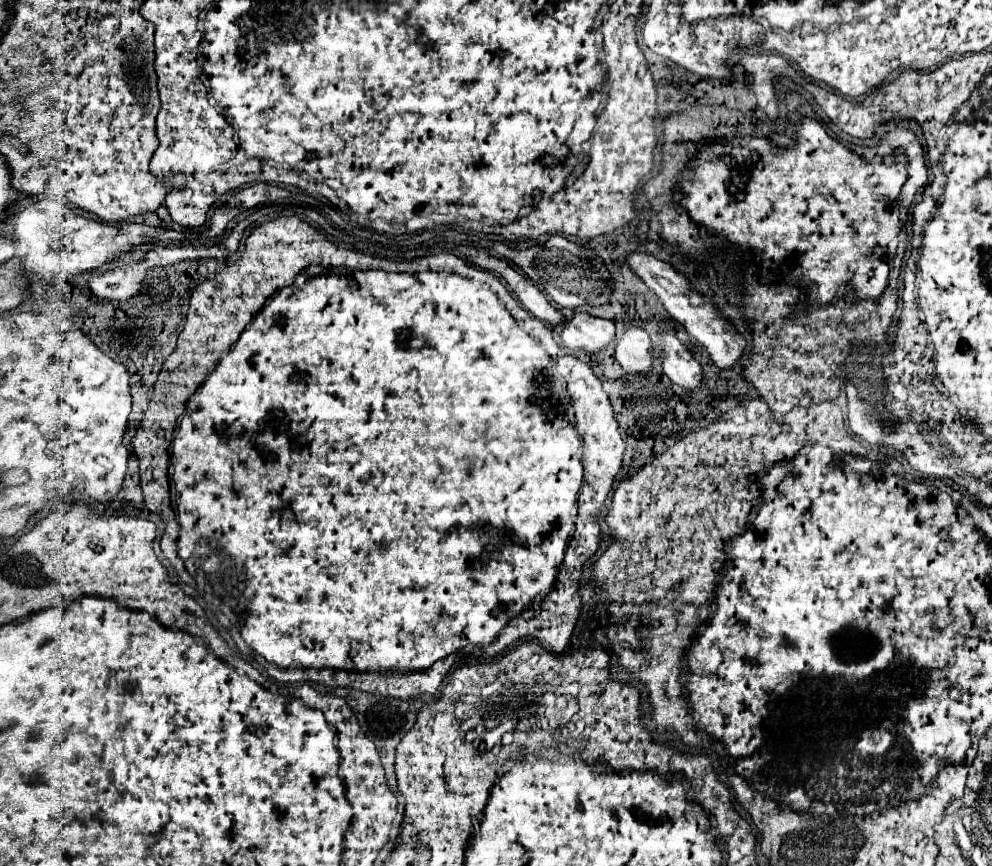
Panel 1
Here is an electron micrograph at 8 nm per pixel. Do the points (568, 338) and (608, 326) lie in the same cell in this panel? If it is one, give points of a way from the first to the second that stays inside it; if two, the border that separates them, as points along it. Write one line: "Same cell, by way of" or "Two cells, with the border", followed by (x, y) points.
Same cell, by way of (578, 336)

